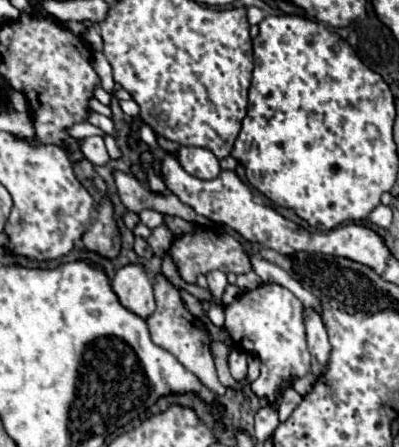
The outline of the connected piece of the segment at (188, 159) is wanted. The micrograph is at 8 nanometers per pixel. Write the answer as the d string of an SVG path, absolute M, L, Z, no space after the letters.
M183 146L177 152L177 160L191 176L197 176L201 180L217 178L219 172L221 172L219 160L207 148L187 148L187 146Z

